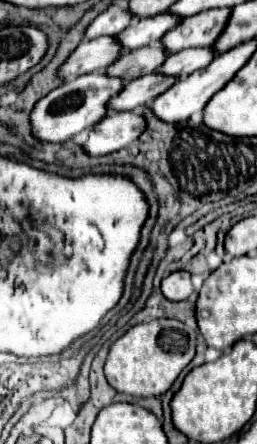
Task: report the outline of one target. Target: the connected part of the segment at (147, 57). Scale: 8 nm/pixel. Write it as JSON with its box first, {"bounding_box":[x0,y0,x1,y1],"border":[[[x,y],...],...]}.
{"bounding_box":[106,44,166,82],"border":[[[160,44],[144,46],[144,48],[138,48],[134,52],[120,54],[120,58],[116,58],[116,64],[108,66],[106,74],[114,76],[114,78],[120,78],[124,82],[130,82],[138,76],[156,72],[156,68],[162,66],[164,58],[166,58],[166,52]]]}

